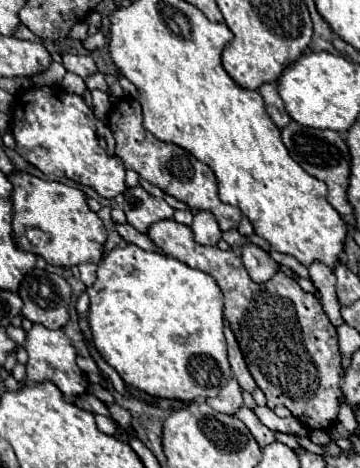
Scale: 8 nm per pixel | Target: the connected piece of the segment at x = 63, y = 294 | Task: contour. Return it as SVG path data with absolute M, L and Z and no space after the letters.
M32 269L24 275L20 287L18 287L18 295L24 301L22 307L22 315L26 319L30 319L32 323L42 323L44 327L50 329L62 329L68 323L68 307L70 307L70 285L66 279L48 273L44 269Z

